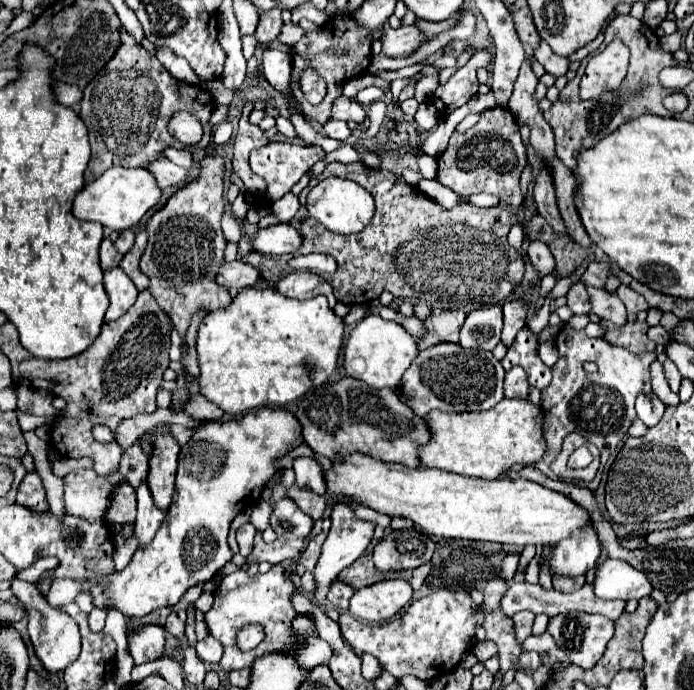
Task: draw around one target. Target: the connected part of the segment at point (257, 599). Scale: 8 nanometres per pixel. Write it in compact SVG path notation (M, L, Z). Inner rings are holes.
M273 566L269 572L264 574L255 574L249 576L245 570L237 570L229 576L225 576L217 590L215 590L215 602L213 608L205 614L205 622L207 628L211 630L211 634L225 646L225 654L219 662L219 666L229 672L229 670L239 670L239 668L249 668L253 658L265 654L265 652L275 652L275 650L295 650L297 652L297 660L301 666L305 668L315 668L319 664L327 664L329 658L333 656L333 650L329 648L327 642L315 638L307 644L297 644L291 632L291 620L297 614L293 610L291 604L291 596L295 594L297 586L293 584L293 580L287 576L285 568ZM249 622L257 622L265 626L265 640L251 652L239 652L235 648L235 632Z

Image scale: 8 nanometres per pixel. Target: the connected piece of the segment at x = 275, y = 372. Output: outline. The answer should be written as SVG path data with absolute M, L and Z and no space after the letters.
M245 288L233 298L229 308L207 314L199 326L197 352L201 368L201 394L227 414L243 414L263 406L293 404L313 386L325 384L337 370L343 334L345 322L329 308L325 296L295 300L277 294L273 288Z

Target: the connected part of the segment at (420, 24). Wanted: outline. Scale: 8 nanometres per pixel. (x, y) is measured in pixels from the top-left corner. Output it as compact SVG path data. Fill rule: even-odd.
M457 12L457 14L453 14L453 18L447 18L447 20L443 20L443 22L427 22L427 20L415 20L415 26L421 30L421 34L425 36L425 42L427 40L433 40L433 38L437 38L441 32L445 32L445 30L451 30L457 22L459 22L459 18L461 18L461 12Z

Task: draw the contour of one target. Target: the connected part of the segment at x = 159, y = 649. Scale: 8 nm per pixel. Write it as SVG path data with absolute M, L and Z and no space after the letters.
M135 618L125 620L127 620L129 650L135 664L143 664L165 654L165 632L161 624L157 622L139 624Z

